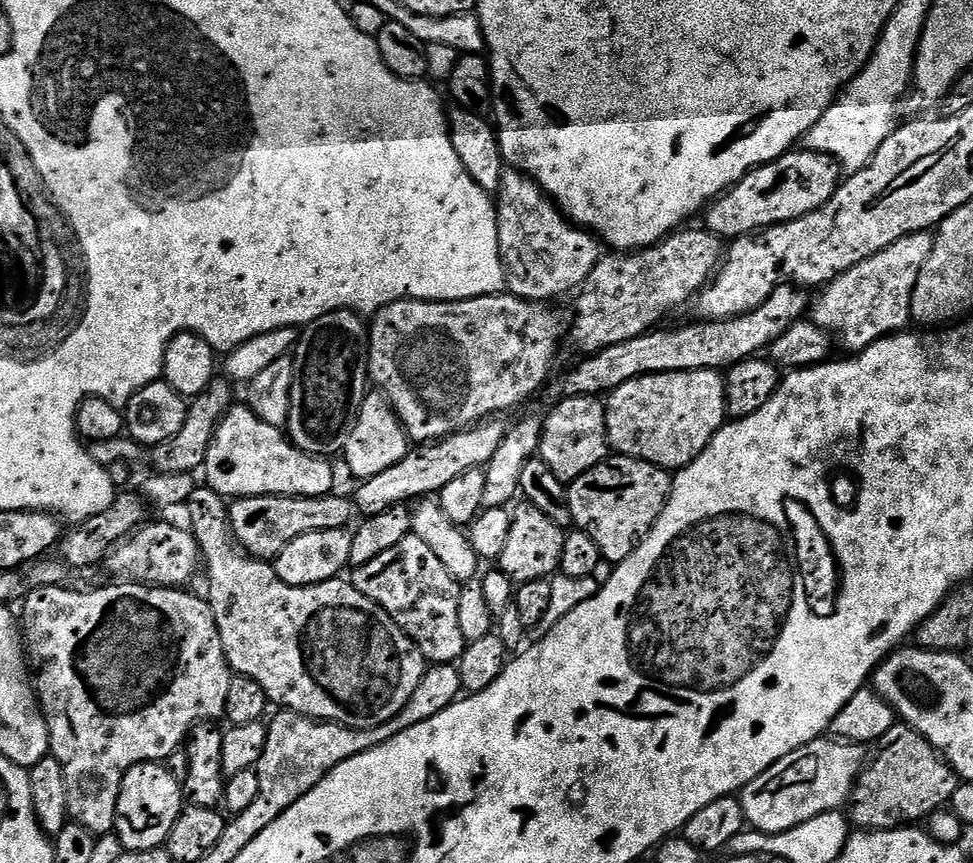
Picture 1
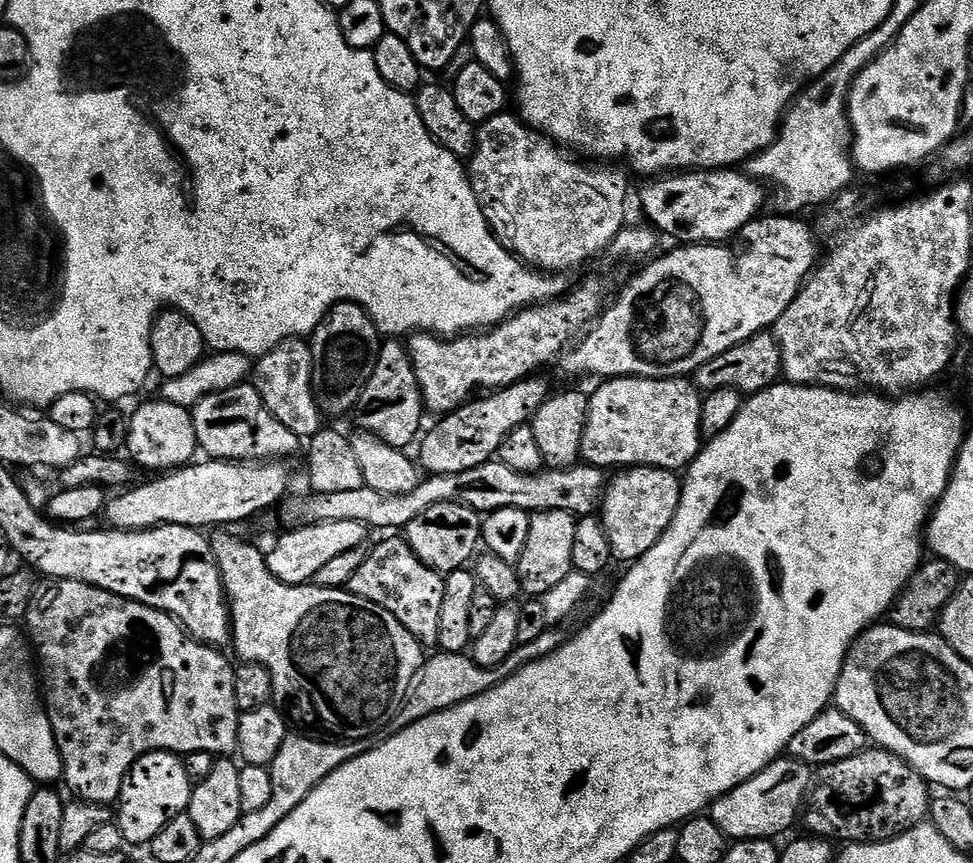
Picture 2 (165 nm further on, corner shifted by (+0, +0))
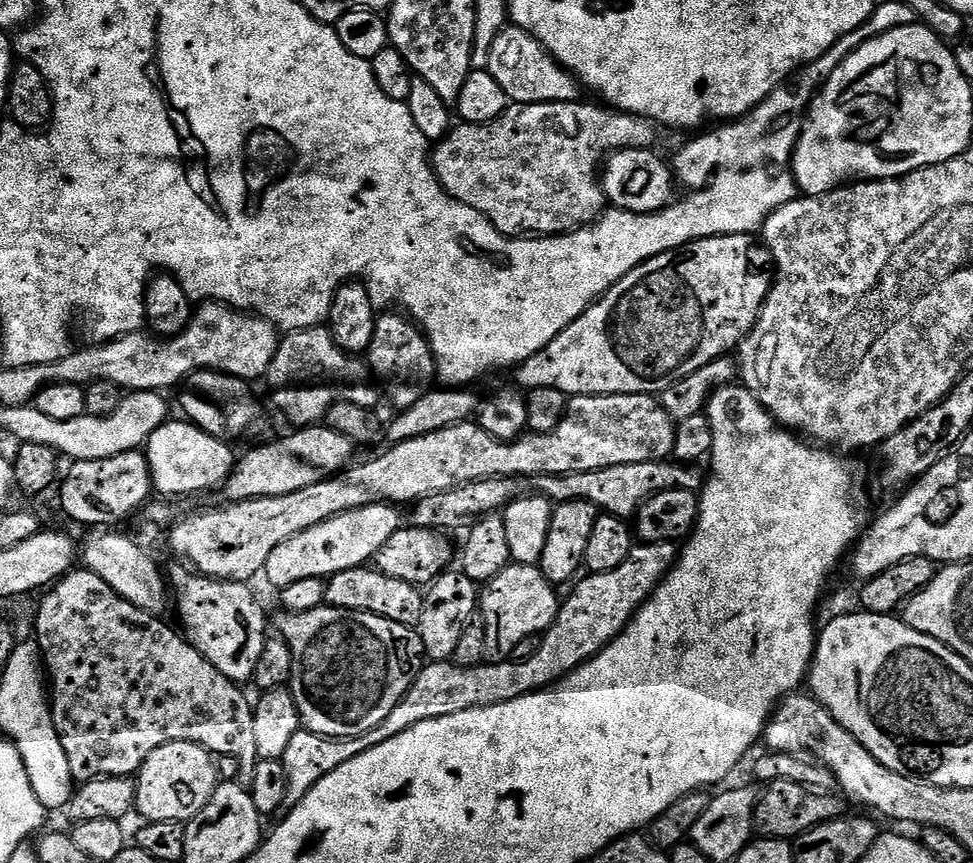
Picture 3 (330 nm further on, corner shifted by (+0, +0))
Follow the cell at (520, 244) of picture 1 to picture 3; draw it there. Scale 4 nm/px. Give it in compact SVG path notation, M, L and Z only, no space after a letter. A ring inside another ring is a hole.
M600 102L584 103L512 104L494 122L457 123L430 152L438 182L455 200L478 210L509 238L560 236L595 224L606 211L602 183L606 154L622 148L655 149L658 128L644 116L617 112Z

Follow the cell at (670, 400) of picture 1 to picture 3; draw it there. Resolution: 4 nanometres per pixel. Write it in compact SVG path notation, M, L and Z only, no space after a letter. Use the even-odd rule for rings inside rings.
M652 394L573 396L562 422L550 434L528 432L507 444L486 434L476 422L434 430L434 434L393 444L387 449L389 452L365 464L353 463L330 480L306 486L306 490L237 504L228 502L223 505L225 508L208 508L185 520L177 519L171 525L168 544L180 559L177 561L201 576L248 582L251 576L263 573L274 546L282 546L282 542L302 534L302 530L310 530L310 526L318 526L338 514L371 504L411 506L427 496L486 478L574 474L606 466L626 466L630 462L666 460L674 450L676 425L677 421L666 414Z

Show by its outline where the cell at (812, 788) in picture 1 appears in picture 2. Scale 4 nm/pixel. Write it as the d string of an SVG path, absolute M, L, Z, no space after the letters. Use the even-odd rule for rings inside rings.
M777 758L734 790L719 796L710 806L710 815L718 830L728 835L729 841L772 840L795 820L797 823L813 784L814 772L809 765L801 760Z

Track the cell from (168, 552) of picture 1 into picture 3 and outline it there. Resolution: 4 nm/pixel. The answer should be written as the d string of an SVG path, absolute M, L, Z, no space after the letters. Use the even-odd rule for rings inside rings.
M176 566L180 568L167 569L166 580L170 585L170 596L176 599L176 612L180 615L179 627L182 629L183 635L186 637L188 643L193 644L193 646L198 650L198 654L202 654L202 658L206 658L206 662L210 662L210 666L214 666L214 670L218 670L218 674L222 674L226 678L230 678L238 685L244 686L252 680L252 675L254 674L254 666L258 666L258 657L262 654L262 646L264 645L266 637L270 632L270 624L264 621L264 608L262 605L256 601L256 596L254 593L248 589L249 585L247 583L241 582L239 580L215 580L212 576L201 576L199 572L187 567L187 566Z

